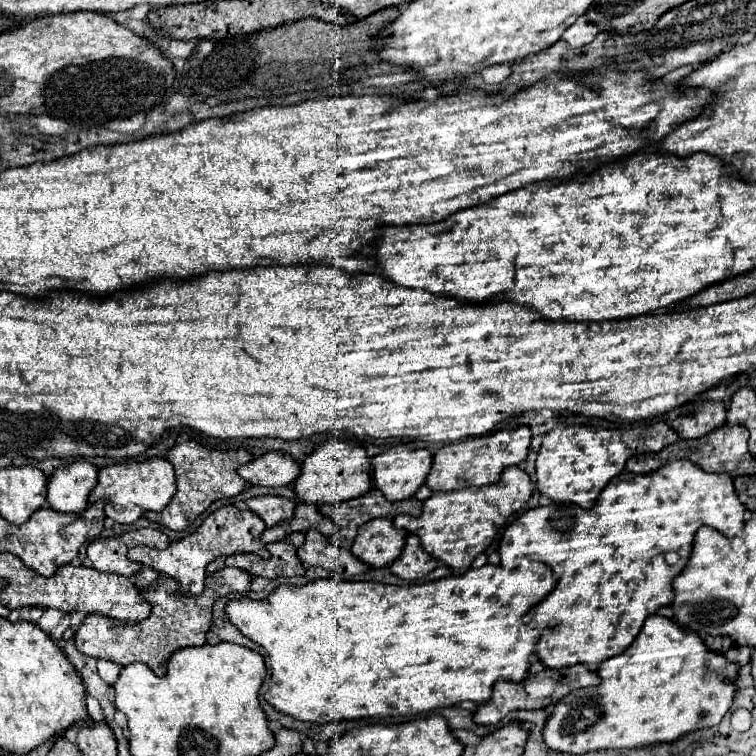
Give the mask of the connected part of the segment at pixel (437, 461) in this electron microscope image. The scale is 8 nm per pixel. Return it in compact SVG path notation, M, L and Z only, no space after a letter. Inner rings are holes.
M521 426L511 432L501 430L489 436L479 436L465 442L443 446L433 456L433 466L427 476L427 486L433 492L447 492L447 490L461 490L469 486L495 484L501 478L501 470L505 470L507 466L517 466L527 458L529 444L531 444L531 430L527 426Z

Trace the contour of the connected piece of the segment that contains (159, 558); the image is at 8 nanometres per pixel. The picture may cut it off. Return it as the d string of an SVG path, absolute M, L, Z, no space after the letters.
M221 506L215 512L207 516L207 520L197 528L197 532L189 534L187 538L181 538L167 546L167 550L157 550L149 546L137 546L131 548L127 558L151 566L163 576L175 578L179 582L181 594L197 596L203 592L203 580L205 580L205 566L213 562L217 556L231 556L231 554L259 554L261 558L269 558L269 552L265 544L261 542L261 534L265 530L265 524L259 516L255 516L251 510L239 510L235 506Z

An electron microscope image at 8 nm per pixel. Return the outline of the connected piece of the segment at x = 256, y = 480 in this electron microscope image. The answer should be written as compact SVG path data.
M267 452L253 458L249 464L239 468L239 474L255 486L287 486L299 476L299 464L287 452Z

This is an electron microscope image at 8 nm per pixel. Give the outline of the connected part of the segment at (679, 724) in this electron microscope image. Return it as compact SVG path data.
M653 614L623 654L599 664L599 686L575 690L555 704L543 740L551 750L569 754L675 742L687 732L721 722L735 696L737 672L737 664L707 650L695 632L685 632L673 620Z

